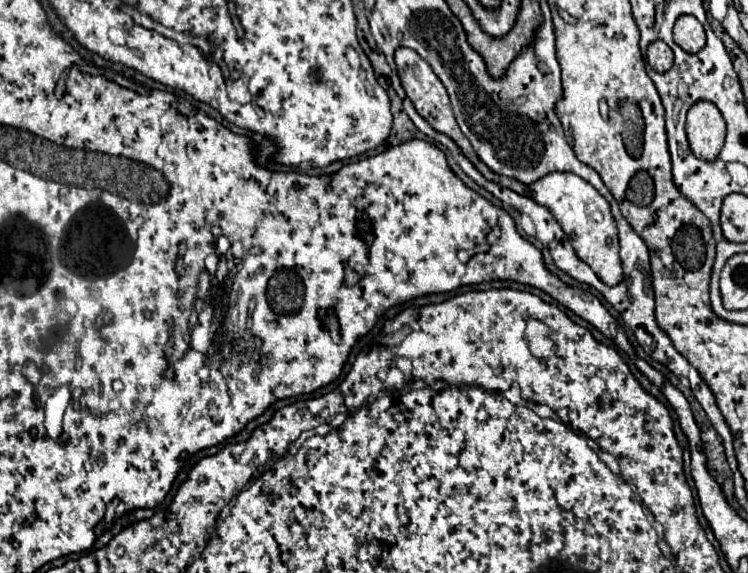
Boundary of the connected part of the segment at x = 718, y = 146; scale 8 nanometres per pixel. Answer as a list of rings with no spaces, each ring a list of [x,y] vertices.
[[[699,101],[689,109],[687,139],[695,157],[717,161],[725,143],[725,121],[713,103]]]

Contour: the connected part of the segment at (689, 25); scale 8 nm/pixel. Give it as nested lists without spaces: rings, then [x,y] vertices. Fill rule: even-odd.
[[[681,15],[673,29],[675,43],[687,53],[699,53],[705,47],[703,25],[693,15]]]

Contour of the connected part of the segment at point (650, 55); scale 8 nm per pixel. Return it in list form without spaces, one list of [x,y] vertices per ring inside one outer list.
[[[653,41],[647,49],[647,61],[649,65],[659,71],[659,73],[665,73],[669,71],[669,67],[673,65],[673,51],[669,49],[667,43],[663,41]]]

